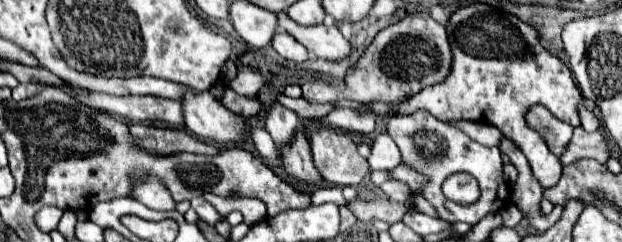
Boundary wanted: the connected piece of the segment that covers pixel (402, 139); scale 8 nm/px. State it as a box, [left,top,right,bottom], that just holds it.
[387,109,509,225]

